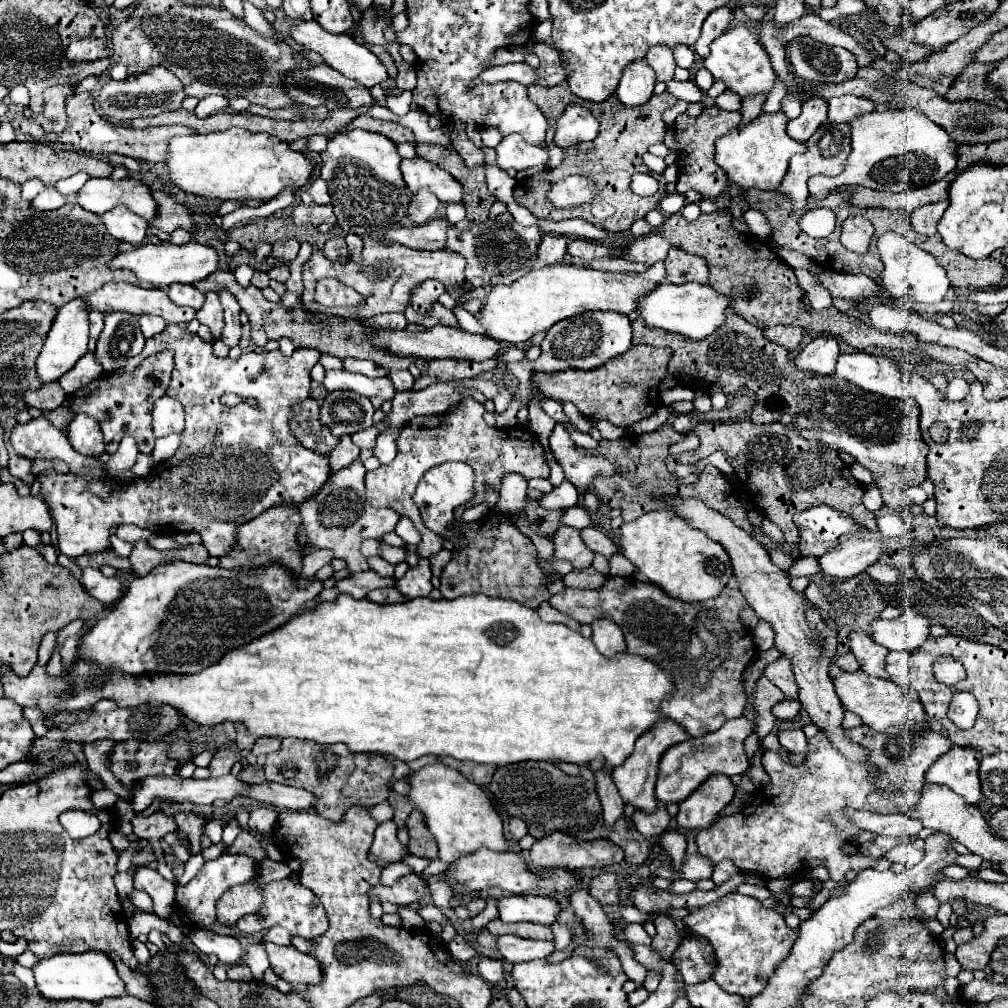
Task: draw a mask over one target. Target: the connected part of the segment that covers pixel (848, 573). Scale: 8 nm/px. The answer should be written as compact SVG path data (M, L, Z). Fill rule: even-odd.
M848 539L838 549L820 557L820 567L826 575L836 579L850 579L860 575L878 561L882 555L884 545L880 541L866 541L866 539Z

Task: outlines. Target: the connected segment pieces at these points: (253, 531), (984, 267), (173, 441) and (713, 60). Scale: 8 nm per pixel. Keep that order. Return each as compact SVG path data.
M282 503L276 507L270 507L268 511L260 513L256 519L250 519L248 523L240 525L236 531L236 545L230 553L220 557L220 567L232 569L232 567L262 567L268 563L280 563L300 575L302 571L302 547L298 545L298 527L302 523L300 511L292 503Z
M918 235L918 245L934 255L934 259L946 269L948 279L956 289L980 291L1004 283L1006 269L1000 259L992 259L992 257L980 261L968 259L966 255L960 255L960 251L948 249L938 235L934 237Z
M168 435L166 437L157 438L155 446L152 451L152 457L156 463L160 461L166 461L174 455L174 451L178 449L180 445L180 435Z
M734 27L720 35L710 47L710 55L704 59L704 67L714 75L714 79L720 79L726 83L726 87L740 97L746 97L750 93L764 93L768 95L774 85L774 69L770 65L768 53L758 43L758 35L754 29L748 27Z

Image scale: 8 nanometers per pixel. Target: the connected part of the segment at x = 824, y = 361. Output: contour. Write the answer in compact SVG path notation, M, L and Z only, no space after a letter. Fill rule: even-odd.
M820 335L814 341L810 341L796 357L796 365L804 371L818 373L818 375L830 375L836 369L836 359L840 355L838 343L834 337Z

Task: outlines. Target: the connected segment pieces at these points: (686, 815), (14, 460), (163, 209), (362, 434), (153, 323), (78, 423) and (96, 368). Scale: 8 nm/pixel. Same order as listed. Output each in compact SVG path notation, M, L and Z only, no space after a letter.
M728 775L708 777L688 799L680 803L676 815L682 829L708 829L718 813L734 799L734 783Z
M12 455L12 457L10 457L8 471L10 471L16 479L24 481L26 485L32 485L32 483L34 483L34 475L32 475L30 467L32 467L32 461L30 461L30 459L24 459L24 457L20 457L20 455Z
M154 191L154 199L160 207L160 215L156 215L156 223L150 223L152 227L166 231L166 233L172 233L178 227L182 227L188 233L192 233L196 229L196 223L192 221L192 215L184 205L176 203L164 191Z
M372 425L372 427L368 427L368 429L364 429L364 431L356 431L354 435L352 435L352 441L358 445L358 447L362 447L362 449L374 449L376 447L376 437L378 437L378 429L376 429L376 425Z
M140 315L140 327L144 331L144 337L152 337L152 335L158 335L160 331L164 331L166 323L164 319L160 317L154 317L154 315Z
M78 413L76 419L70 423L68 429L70 435L70 445L88 457L96 457L104 453L104 441L102 441L102 429L100 423L96 423L94 417Z
M86 353L78 363L76 363L76 367L74 369L70 369L58 383L62 385L62 389L70 395L72 391L78 391L80 387L84 387L84 385L88 385L88 381L94 381L94 379L98 379L100 375L102 375L102 367L100 367L100 363L96 361L96 357L94 357L94 353Z

